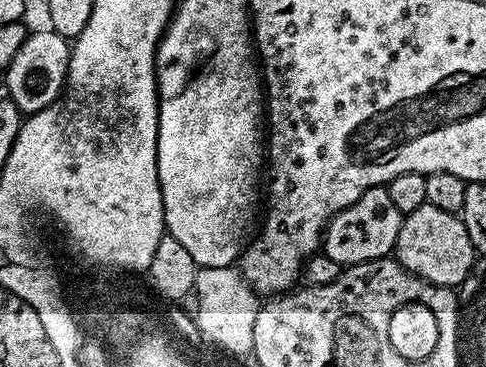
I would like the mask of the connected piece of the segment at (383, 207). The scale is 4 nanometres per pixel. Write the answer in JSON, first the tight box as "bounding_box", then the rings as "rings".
{"bounding_box":[321,186,403,267],"rings":[[[387,186],[372,187],[364,191],[356,203],[342,209],[327,221],[322,235],[321,252],[326,252],[327,259],[335,261],[338,267],[359,265],[372,259],[391,256],[400,235],[403,216],[400,211],[396,211],[396,203],[392,203],[392,195]]]}

